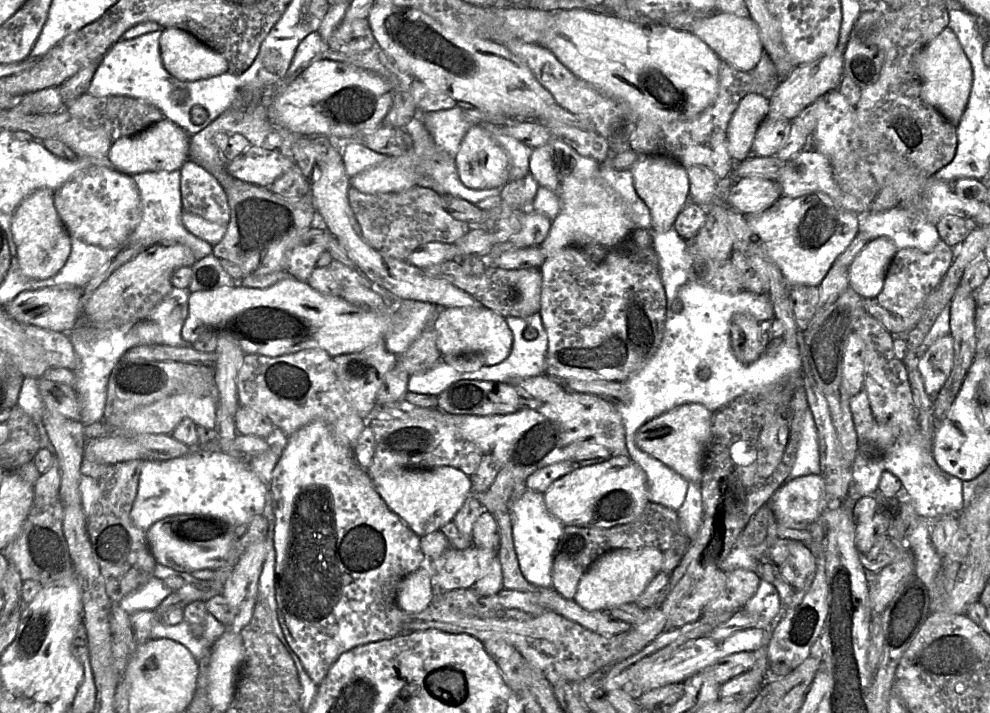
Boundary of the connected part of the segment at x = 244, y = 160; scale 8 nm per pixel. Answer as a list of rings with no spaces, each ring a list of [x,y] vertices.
[[[250,145],[232,161],[226,162],[228,172],[243,182],[268,188],[293,165],[293,160],[278,151]]]

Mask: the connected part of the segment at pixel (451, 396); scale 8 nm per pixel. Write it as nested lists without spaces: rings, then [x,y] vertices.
[[[459,380],[438,394],[437,399],[437,408],[451,415],[502,415],[522,408],[518,388],[495,381]]]

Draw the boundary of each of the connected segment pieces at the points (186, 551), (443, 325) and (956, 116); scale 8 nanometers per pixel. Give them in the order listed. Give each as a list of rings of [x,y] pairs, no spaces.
[[[177,514],[165,517],[154,523],[146,531],[149,549],[159,565],[167,566],[179,572],[193,572],[203,569],[218,570],[236,566],[241,555],[238,555],[238,539],[243,536],[248,524],[236,527],[226,518],[201,516],[194,514]]]
[[[484,306],[440,308],[434,319],[437,348],[445,355],[478,354],[485,366],[497,365],[510,353],[513,335],[505,318]]]
[[[947,27],[920,51],[915,57],[915,69],[921,81],[922,100],[957,127],[969,100],[973,71],[953,31]]]

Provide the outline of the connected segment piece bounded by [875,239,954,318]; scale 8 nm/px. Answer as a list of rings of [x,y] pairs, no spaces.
[[[941,239],[930,253],[916,248],[898,250],[887,269],[883,288],[876,297],[876,302],[901,318],[909,316],[940,283],[953,259],[954,249]]]

